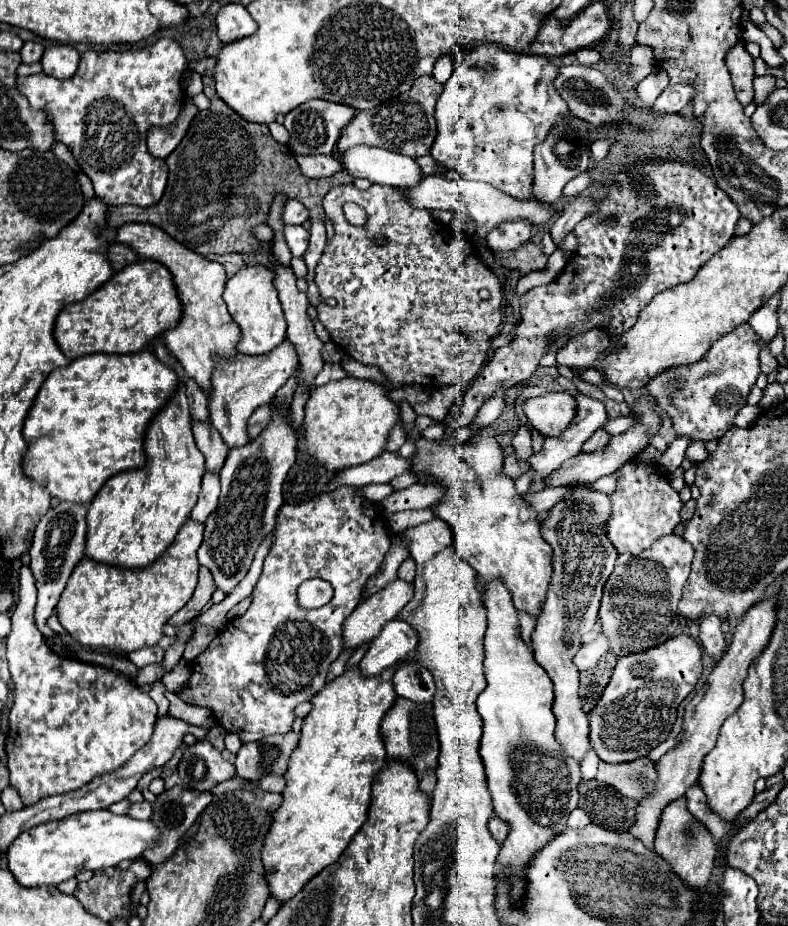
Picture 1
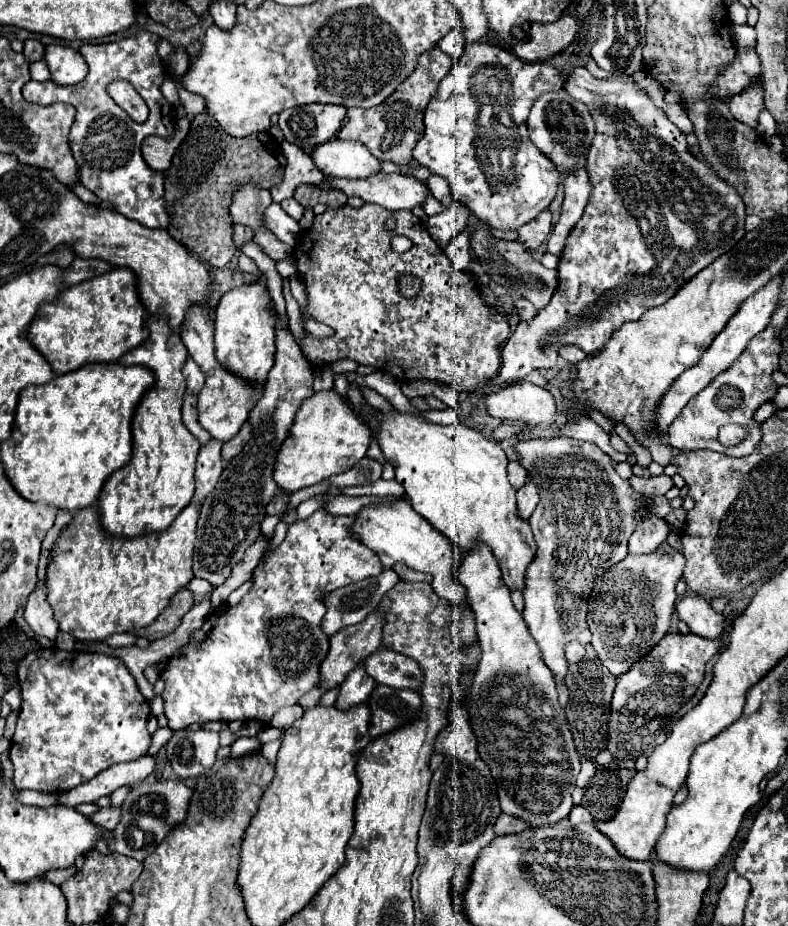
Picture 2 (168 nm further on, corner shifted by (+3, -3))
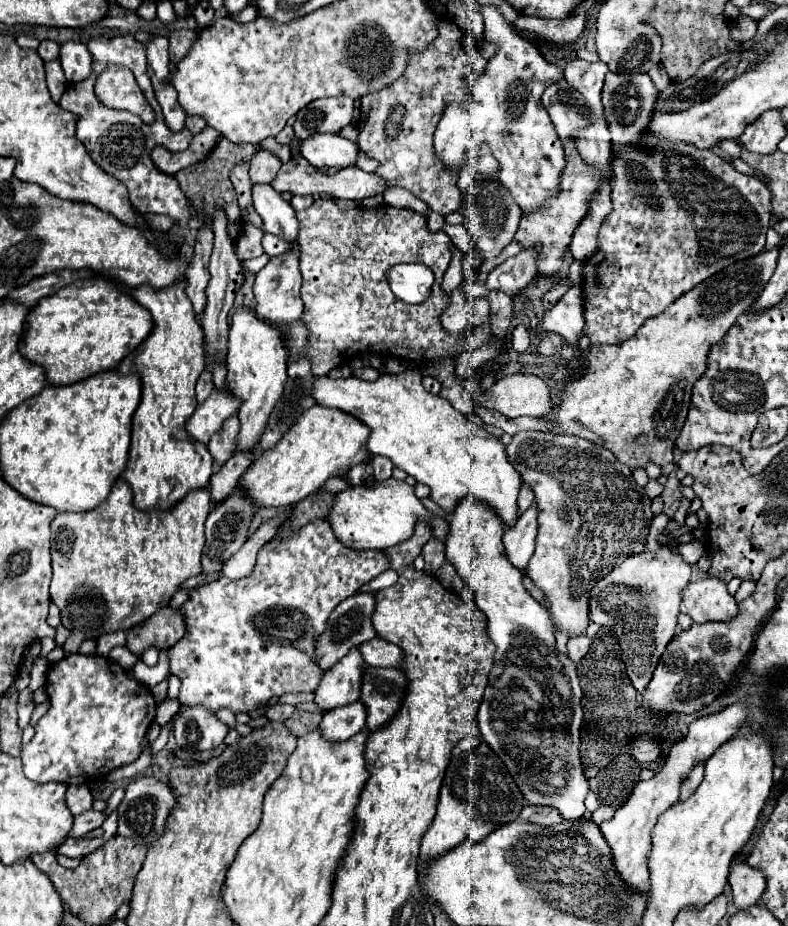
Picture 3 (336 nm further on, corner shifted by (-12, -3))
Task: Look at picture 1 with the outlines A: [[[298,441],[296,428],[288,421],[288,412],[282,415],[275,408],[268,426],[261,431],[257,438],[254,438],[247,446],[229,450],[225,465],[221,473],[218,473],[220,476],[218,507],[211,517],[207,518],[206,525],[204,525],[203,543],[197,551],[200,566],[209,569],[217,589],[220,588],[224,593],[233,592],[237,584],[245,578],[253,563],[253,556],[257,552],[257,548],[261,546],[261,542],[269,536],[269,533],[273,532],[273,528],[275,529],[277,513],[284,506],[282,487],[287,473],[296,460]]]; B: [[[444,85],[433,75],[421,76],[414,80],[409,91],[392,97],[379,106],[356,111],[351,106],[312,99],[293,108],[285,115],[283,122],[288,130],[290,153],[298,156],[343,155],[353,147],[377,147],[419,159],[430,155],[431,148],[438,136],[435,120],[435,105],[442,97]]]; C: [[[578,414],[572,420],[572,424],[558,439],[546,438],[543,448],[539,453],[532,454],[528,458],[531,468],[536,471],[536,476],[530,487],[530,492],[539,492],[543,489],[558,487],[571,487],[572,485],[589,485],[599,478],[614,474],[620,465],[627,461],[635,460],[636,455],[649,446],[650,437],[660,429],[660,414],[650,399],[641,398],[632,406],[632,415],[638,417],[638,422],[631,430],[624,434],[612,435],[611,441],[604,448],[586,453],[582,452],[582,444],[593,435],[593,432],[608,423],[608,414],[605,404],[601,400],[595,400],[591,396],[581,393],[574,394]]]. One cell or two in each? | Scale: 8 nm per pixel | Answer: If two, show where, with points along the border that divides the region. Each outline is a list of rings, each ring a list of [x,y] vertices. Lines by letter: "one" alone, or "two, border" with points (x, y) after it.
A: one
B: two, border (356, 111), (341, 130), (335, 144), (335, 151)
C: two, border (581, 451), (577, 455), (572, 455), (563, 461), (547, 475), (543, 479), (544, 488)

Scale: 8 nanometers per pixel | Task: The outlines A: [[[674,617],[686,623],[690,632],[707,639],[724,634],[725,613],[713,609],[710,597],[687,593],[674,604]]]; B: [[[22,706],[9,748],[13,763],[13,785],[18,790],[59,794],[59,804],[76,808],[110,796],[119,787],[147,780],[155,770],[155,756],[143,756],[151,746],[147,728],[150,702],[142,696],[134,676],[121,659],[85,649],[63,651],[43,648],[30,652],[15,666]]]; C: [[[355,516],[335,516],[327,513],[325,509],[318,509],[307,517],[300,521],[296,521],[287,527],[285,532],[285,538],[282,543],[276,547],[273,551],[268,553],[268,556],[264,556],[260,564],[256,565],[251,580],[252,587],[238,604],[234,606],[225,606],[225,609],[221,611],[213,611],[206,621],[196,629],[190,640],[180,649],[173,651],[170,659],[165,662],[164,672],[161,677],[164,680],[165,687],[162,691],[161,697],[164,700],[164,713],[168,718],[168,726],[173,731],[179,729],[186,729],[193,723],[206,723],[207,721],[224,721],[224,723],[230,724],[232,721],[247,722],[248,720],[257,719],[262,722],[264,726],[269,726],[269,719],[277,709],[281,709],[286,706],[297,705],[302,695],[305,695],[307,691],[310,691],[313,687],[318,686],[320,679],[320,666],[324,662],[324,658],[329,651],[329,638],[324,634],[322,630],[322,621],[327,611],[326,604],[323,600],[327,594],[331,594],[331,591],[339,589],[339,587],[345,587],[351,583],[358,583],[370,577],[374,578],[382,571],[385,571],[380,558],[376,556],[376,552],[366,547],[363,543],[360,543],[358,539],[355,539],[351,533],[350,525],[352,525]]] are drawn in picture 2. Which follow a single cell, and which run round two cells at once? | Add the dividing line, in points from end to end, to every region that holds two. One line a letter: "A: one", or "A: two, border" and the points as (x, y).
A: one
B: two, border (142, 756), (109, 766), (87, 781), (64, 790), (59, 794)
C: one

